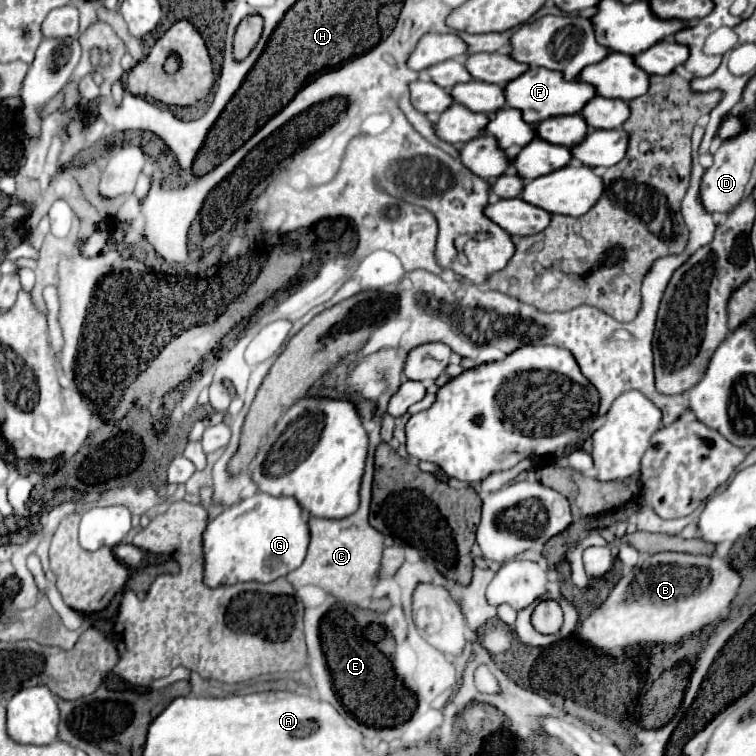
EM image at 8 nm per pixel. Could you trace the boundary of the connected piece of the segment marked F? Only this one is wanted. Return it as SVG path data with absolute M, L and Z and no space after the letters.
M529 67L527 73L519 75L515 81L509 81L503 93L505 93L507 105L519 109L523 113L523 121L535 125L549 117L579 113L583 105L595 95L595 87L589 83L579 83L579 81L565 81L559 71L551 71L543 67Z

